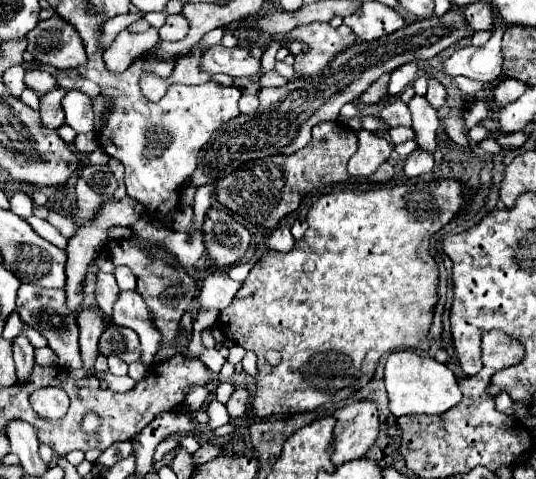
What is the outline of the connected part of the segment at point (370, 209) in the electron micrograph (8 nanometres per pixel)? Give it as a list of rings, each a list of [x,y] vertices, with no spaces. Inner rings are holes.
[[[442,179],[438,181],[422,181],[416,185],[396,185],[390,189],[374,189],[374,191],[336,191],[336,193],[328,193],[322,195],[312,209],[306,215],[306,223],[308,223],[308,231],[304,233],[304,237],[294,245],[292,251],[280,255],[280,251],[268,251],[250,271],[248,279],[244,281],[244,285],[240,287],[240,291],[236,293],[234,301],[220,311],[218,317],[218,329],[222,329],[224,337],[238,343],[244,349],[252,349],[258,355],[258,373],[256,373],[256,393],[252,397],[252,413],[256,417],[266,417],[266,415],[288,415],[288,413],[308,413],[314,411],[316,407],[324,405],[324,403],[338,403],[342,399],[348,399],[356,389],[364,387],[376,371],[376,363],[380,359],[382,353],[388,353],[392,349],[428,349],[428,339],[426,333],[430,329],[432,323],[432,313],[434,313],[434,305],[438,303],[438,295],[436,295],[436,287],[438,287],[438,267],[432,259],[432,255],[428,253],[428,241],[430,237],[440,231],[462,207],[464,199],[462,199],[462,187],[458,181],[454,179]],[[276,349],[282,355],[282,363],[278,363],[276,367],[270,367],[264,361],[264,353]]]

